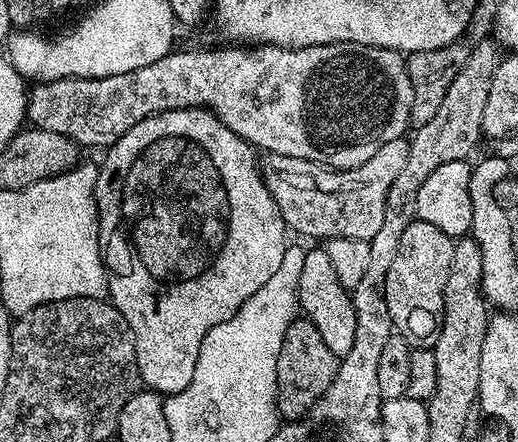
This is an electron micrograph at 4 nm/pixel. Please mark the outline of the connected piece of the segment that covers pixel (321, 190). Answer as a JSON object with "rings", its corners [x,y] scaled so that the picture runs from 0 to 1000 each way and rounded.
{"rings":[[[782,308],[741,324],[710,369],[678,382],[639,382],[606,364],[571,360],[556,351],[514,346],[504,357],[506,403],[541,468],[541,486],[554,511],[591,536],[662,536],[716,545],[741,507],[741,450],[749,450],[749,423],[757,423],[784,362],[790,317]]]}

